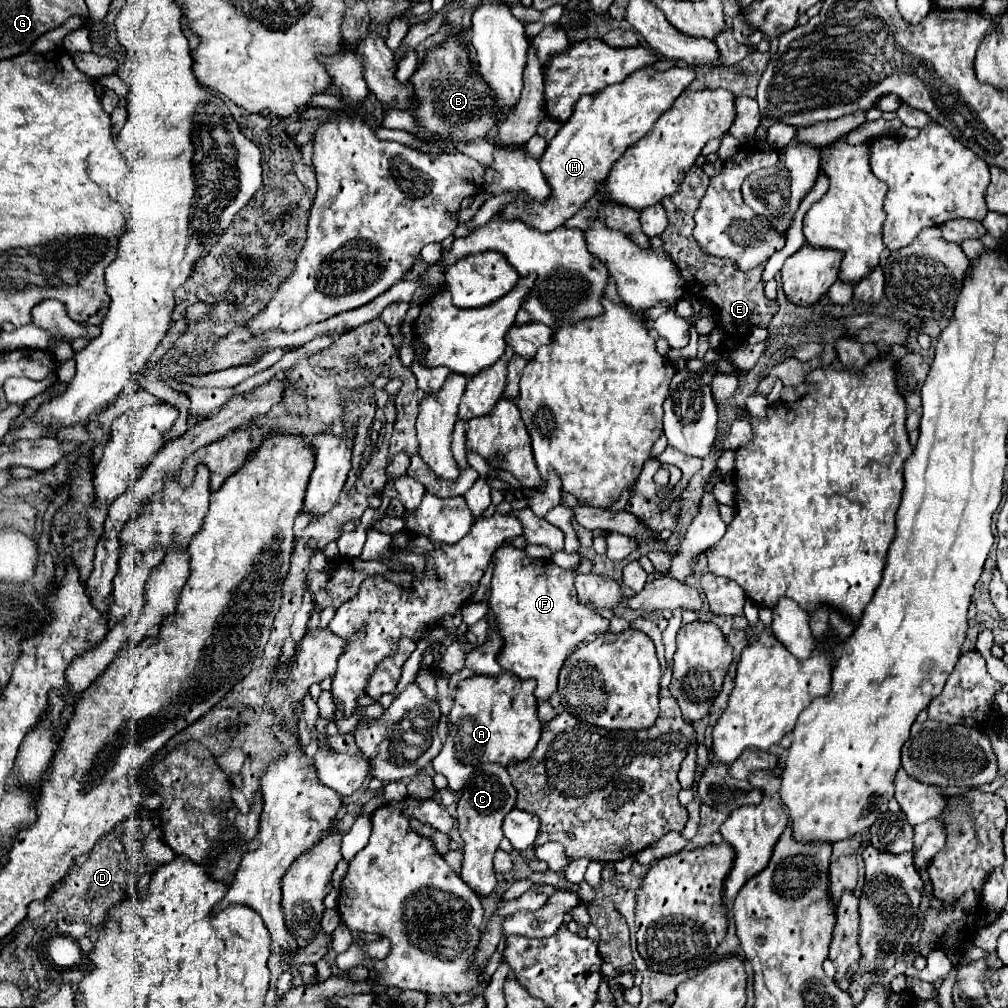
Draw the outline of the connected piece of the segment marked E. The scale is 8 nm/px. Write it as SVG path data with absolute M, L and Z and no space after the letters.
M692 166L686 172L686 178L682 180L680 188L660 202L668 216L668 226L660 234L660 238L662 238L662 248L672 258L672 262L680 270L682 278L686 280L686 290L694 296L702 296L706 302L710 302L718 310L716 322L724 332L722 348L738 348L742 344L744 336L748 336L748 332L752 328L756 328L756 326L768 328L772 316L778 310L778 304L764 296L764 282L762 282L764 266L742 272L730 258L716 258L716 256L702 252L696 238L692 236L692 230L694 230L692 216L694 216L700 200L706 194L708 180L710 178L702 172L702 168Z

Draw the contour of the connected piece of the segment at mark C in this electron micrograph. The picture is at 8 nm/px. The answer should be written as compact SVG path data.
M484 764L476 768L476 772L468 778L466 786L460 792L458 806L456 806L456 824L458 824L460 838L464 840L464 848L462 848L464 860L462 860L460 876L480 896L488 896L496 888L492 858L494 852L498 850L500 840L504 838L502 820L514 808L514 802L516 802L516 790L502 764Z

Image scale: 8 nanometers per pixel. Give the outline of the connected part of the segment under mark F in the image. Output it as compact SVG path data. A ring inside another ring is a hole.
M502 544L492 556L492 588L490 588L490 614L498 622L504 638L504 650L498 664L516 674L518 678L536 680L536 698L548 700L556 692L558 672L572 646L590 638L592 634L606 632L608 620L578 602L574 590L574 572L562 570L550 560L530 558L524 550L512 544Z

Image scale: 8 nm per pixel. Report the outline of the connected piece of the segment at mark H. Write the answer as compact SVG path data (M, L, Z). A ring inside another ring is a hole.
M640 68L632 72L624 82L612 84L598 94L582 96L574 114L562 124L558 134L548 142L544 156L540 158L540 168L552 188L550 200L546 204L532 202L522 192L516 194L516 202L508 204L500 218L520 218L534 224L542 232L552 232L572 218L586 202L598 192L602 182L608 178L612 164L624 154L624 150L642 138L654 122L674 104L674 100L692 84L696 70L692 68L670 68L666 72L654 68ZM530 202L532 206L526 206Z

